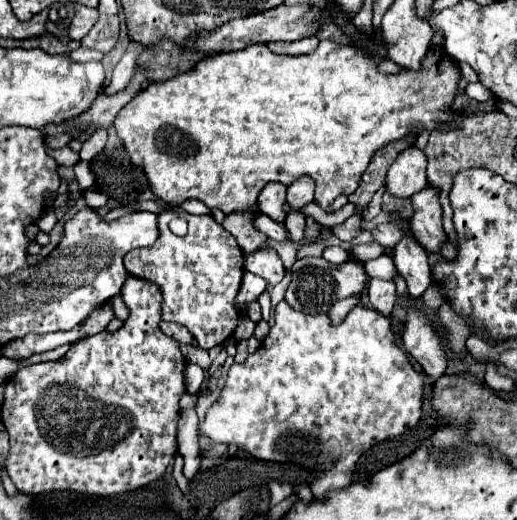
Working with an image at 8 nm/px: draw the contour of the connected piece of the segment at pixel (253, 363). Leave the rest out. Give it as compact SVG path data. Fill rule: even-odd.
M279 302L275 308L275 324L271 326L271 332L267 334L267 338L263 340L261 348L251 354L243 364L233 364L229 368L229 376L225 382L225 388L221 392L221 398L209 408L205 422L201 424L201 434L209 436L213 442L221 442L221 444L235 444L237 448L247 450L249 454L253 454L255 458L263 458L263 460L277 460L277 462L295 462L295 464L303 464L307 468L319 470L321 476L317 476L311 484L313 496L323 500L329 492L333 490L343 490L351 484L351 472L355 470L355 462L359 460L359 456L371 448L377 442L383 442L387 438L393 436L401 436L403 432L411 430L417 426L417 422L421 420L421 404L423 404L423 376L413 368L411 360L407 358L405 352L401 352L401 348L395 344L393 338L393 330L389 324L389 318L385 318L383 314L379 314L377 310L365 308L365 306L355 306L351 308L351 312L347 314L347 318L343 320L343 324L339 326L331 326L329 318L325 314L305 314L305 312L297 312L293 310L287 302Z

